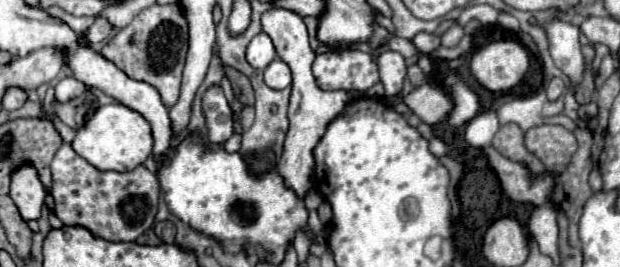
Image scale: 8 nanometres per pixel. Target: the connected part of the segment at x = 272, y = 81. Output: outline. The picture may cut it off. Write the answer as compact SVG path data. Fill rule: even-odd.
M274 58L264 70L264 82L270 88L276 88L276 90L282 90L282 88L290 86L290 82L292 82L290 68L280 58Z

